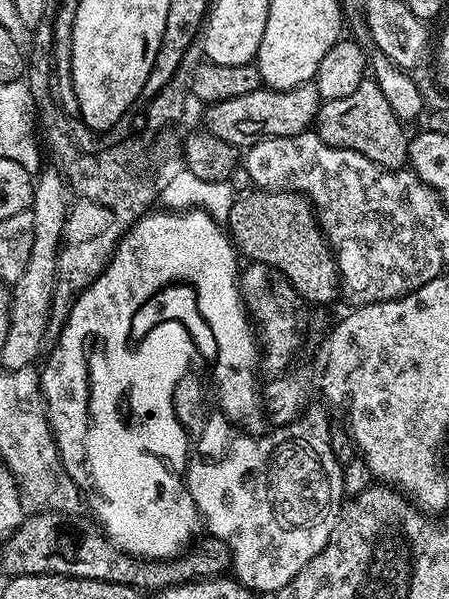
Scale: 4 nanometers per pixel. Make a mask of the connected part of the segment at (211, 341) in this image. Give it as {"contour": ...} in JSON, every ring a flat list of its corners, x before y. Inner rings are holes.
{"contour":[[155,209,145,214,142,219,136,220,131,228,124,231,123,239,117,245,115,255,101,273,101,277,97,277,97,281,90,283,77,297,73,313,69,313,69,321,61,333,61,341,57,341,57,345,46,359,47,364,41,367,43,399,47,402,47,420,59,450,59,462,76,488,83,490,84,487,88,491,87,503,91,506,96,521,100,523,98,526,102,534,107,536,112,547,120,548,126,554,143,561,171,561,180,553,186,552,192,540,200,534,198,531,204,530,205,524,200,519,195,504,191,502,191,494,185,482,189,466,187,454,193,451,193,444,189,437,181,433,182,423,177,417,177,389,181,381,187,377,223,377,228,393,246,393,257,387,255,373,257,375,260,370,261,362,261,346,257,331,248,316,247,308,243,305,241,259,224,224,219,223,209,213,198,209]]}

